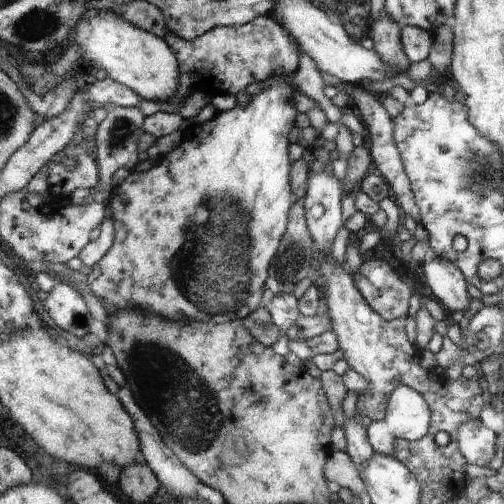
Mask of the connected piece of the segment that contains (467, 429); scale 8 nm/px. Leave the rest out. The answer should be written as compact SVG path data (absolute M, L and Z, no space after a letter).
M480 420L463 423L457 440L461 456L468 464L487 467L495 456L497 435Z

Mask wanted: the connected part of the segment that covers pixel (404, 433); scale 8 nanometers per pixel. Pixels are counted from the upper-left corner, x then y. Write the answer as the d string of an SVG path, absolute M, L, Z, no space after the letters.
M401 385L397 387L387 403L386 418L370 424L367 428L367 434L373 452L386 457L394 455L394 444L396 439L405 439L406 441L416 441L422 439L427 434L431 422L428 402L413 389Z

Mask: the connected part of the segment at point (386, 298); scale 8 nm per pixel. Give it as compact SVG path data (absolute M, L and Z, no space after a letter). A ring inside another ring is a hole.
M370 252L364 255L363 266L353 276L367 304L384 321L408 318L408 300L412 292L386 262L375 258Z

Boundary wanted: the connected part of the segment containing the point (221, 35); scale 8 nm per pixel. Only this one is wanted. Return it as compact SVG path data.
M272 14L256 16L240 27L216 28L194 41L185 40L171 30L165 35L168 45L179 56L181 68L179 93L169 101L176 107L184 105L194 92L236 95L258 81L294 74L299 66L300 50L296 40Z

